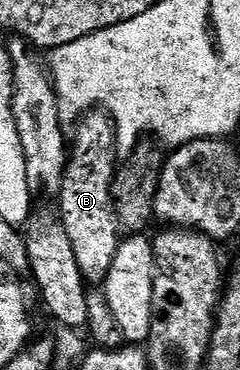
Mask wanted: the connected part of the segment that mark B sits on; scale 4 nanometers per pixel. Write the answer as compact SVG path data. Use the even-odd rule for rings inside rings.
M92 110L79 117L75 128L75 140L70 141L67 169L63 175L63 185L57 197L57 215L63 221L65 234L73 242L73 254L77 257L77 266L84 281L91 286L102 286L107 282L107 275L113 266L113 258L119 249L121 229L115 213L115 202L111 198L111 184L115 181L117 167L117 149L115 147L115 122L102 110Z

